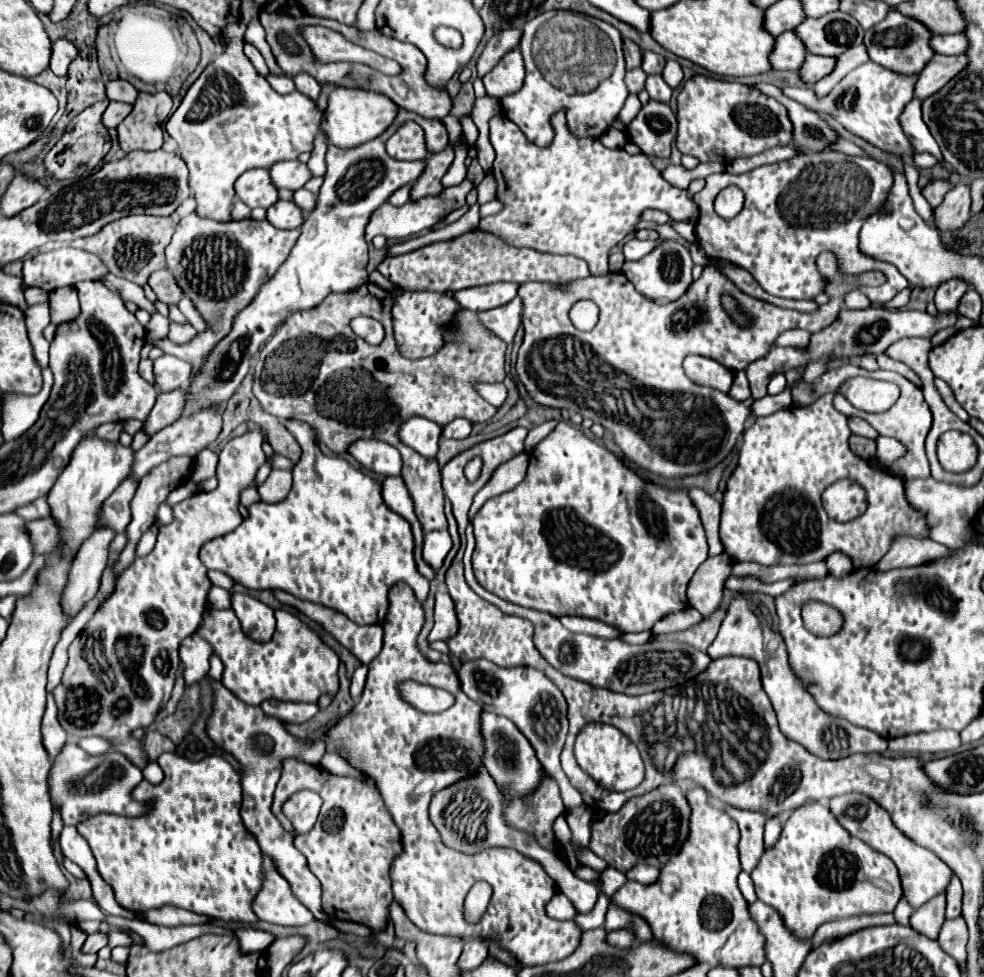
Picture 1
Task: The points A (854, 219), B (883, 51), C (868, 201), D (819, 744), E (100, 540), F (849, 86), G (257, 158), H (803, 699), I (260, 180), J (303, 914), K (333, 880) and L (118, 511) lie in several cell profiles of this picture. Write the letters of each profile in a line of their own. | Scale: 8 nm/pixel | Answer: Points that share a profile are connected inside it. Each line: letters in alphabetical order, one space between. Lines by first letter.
A C
B
D H
E
F
G
I
J
K
L

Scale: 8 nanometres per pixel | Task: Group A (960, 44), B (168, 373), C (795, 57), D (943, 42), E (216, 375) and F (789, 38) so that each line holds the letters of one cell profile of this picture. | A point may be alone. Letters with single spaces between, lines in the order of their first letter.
A D
B
C F
E

